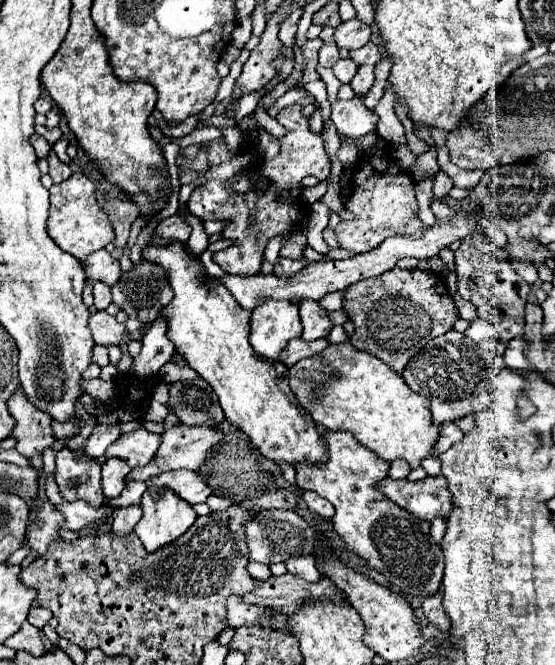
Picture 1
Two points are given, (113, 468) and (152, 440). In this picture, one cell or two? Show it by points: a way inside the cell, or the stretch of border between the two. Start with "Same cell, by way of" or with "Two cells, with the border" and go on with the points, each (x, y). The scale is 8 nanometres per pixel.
Two cells, with the border (101, 465), (107, 461), (107, 458), (117, 457), (125, 460), (125, 462), (127, 462), (127, 464), (129, 464), (129, 466), (132, 469)

